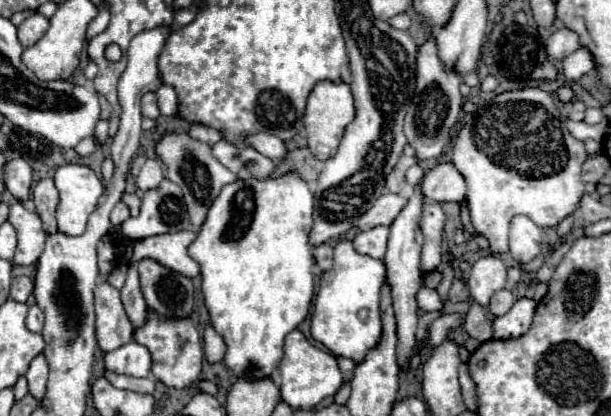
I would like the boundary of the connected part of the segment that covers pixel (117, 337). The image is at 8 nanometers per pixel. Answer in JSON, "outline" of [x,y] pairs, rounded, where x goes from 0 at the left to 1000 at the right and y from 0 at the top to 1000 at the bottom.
{"outline":[[[164,678],[154,692],[157,731],[157,813],[167,846],[183,846],[193,832],[219,813],[219,784],[213,779],[200,726],[196,702],[177,678]]]}

